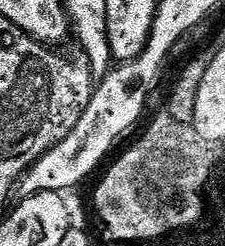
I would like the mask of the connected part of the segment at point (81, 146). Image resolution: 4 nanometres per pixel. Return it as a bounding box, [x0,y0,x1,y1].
[30,44,172,193]

